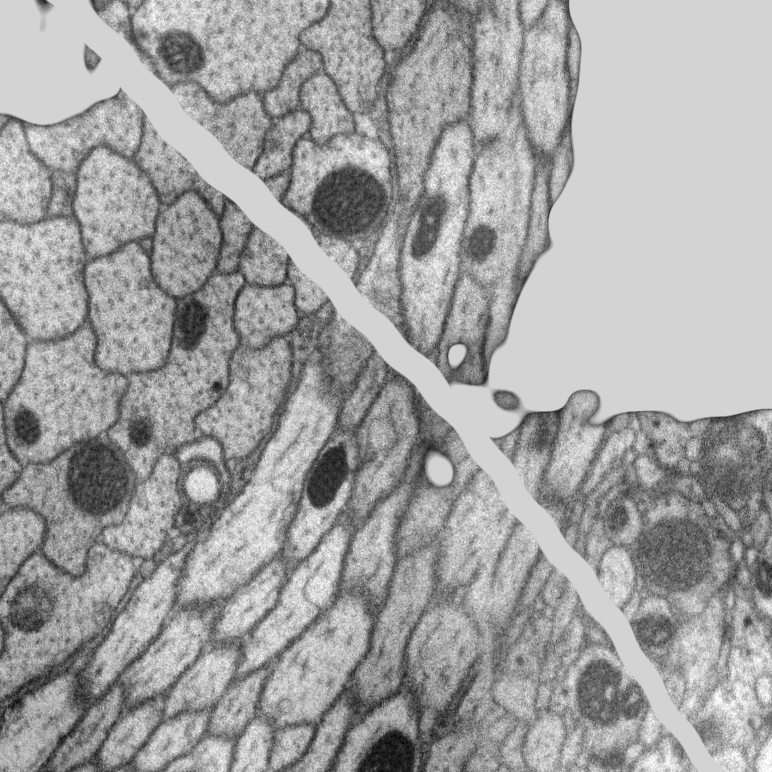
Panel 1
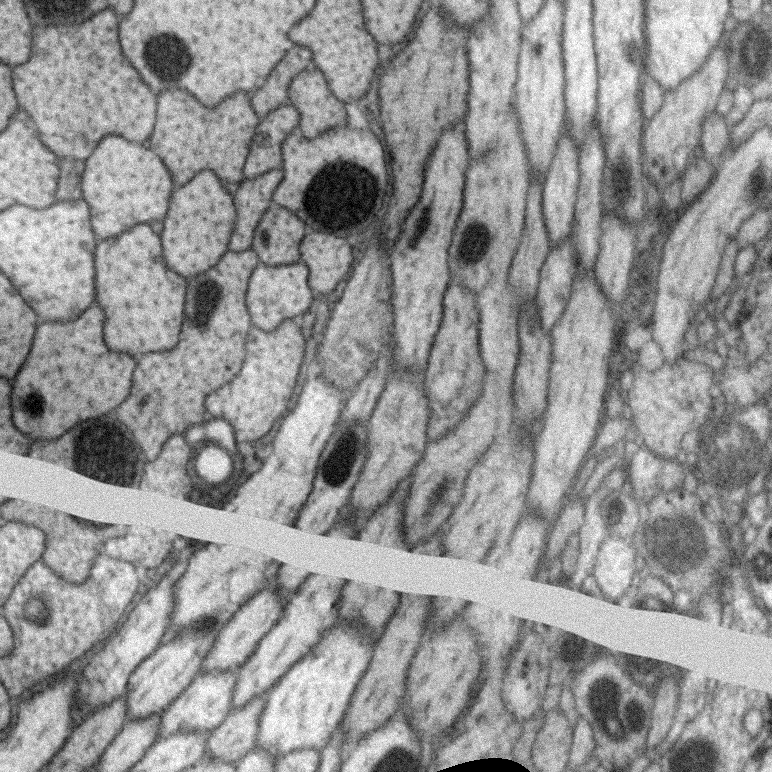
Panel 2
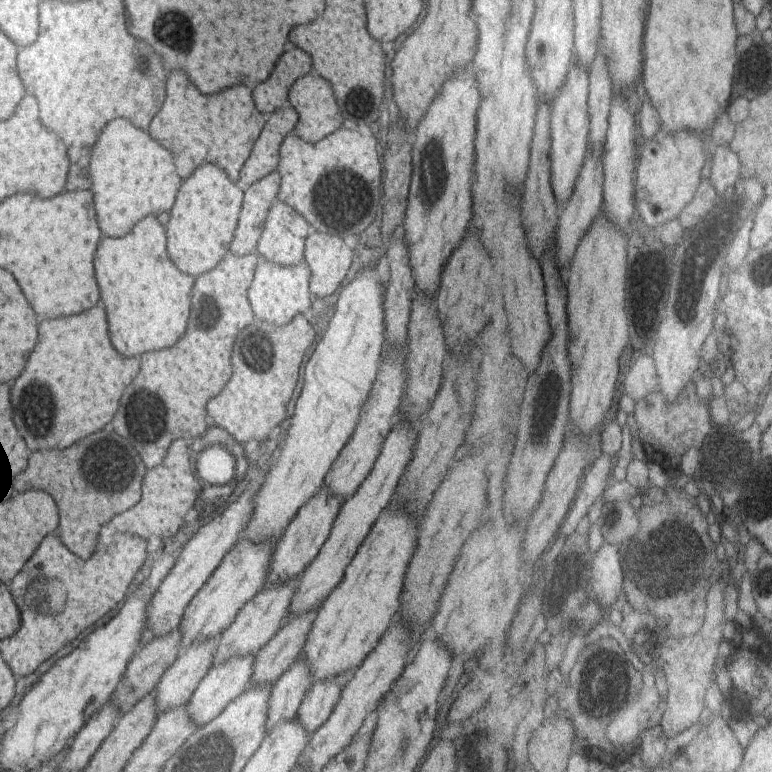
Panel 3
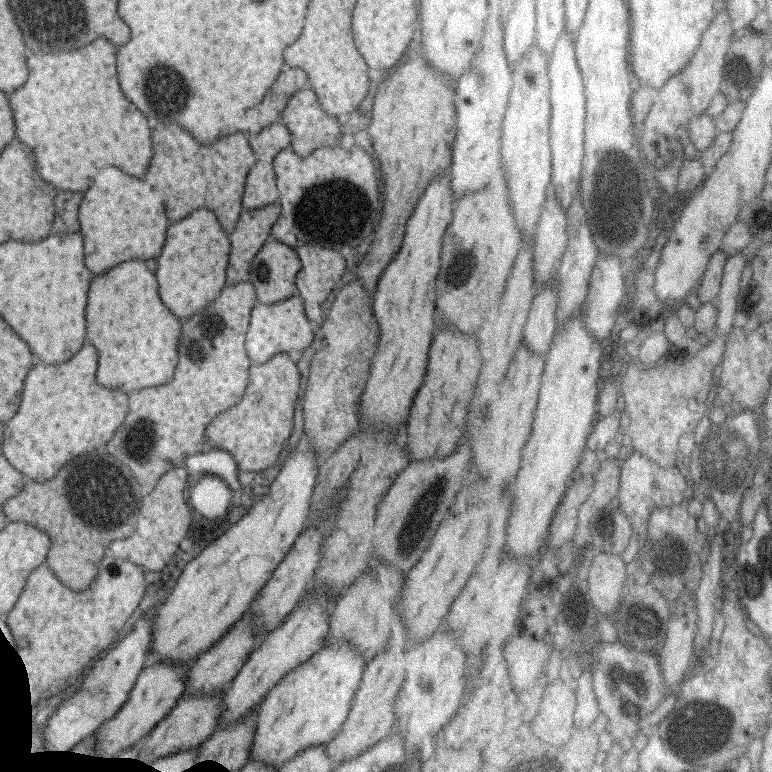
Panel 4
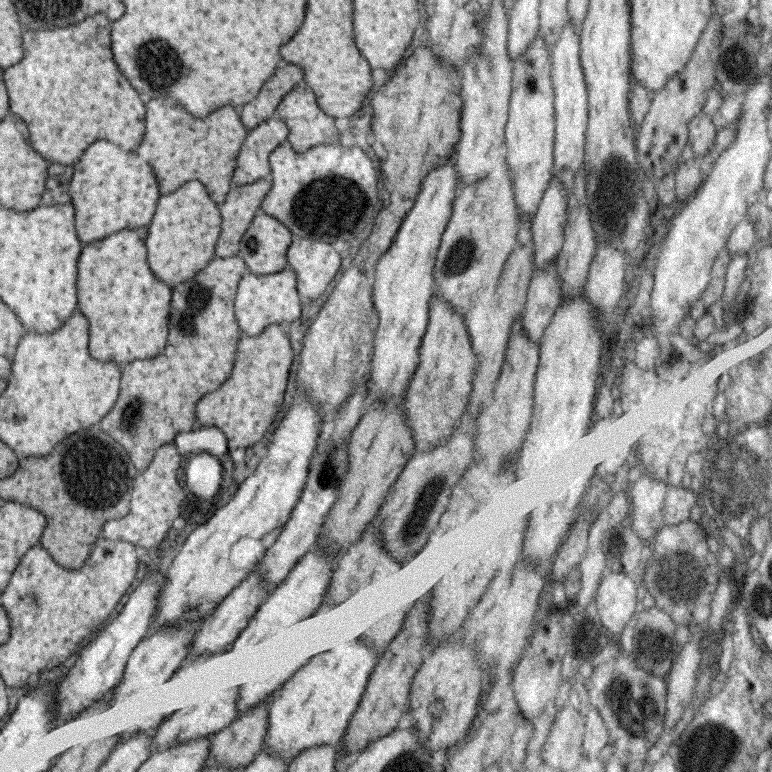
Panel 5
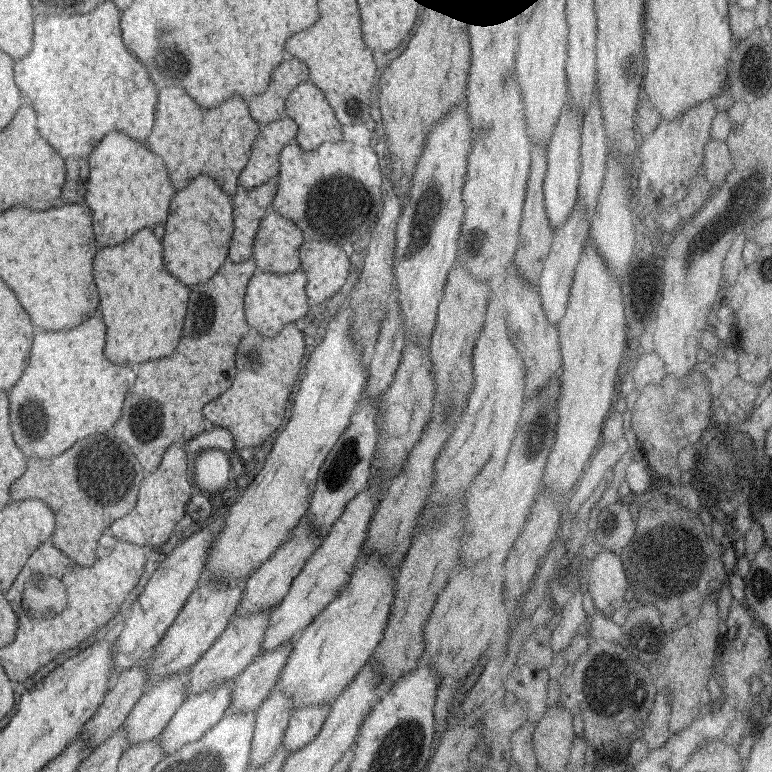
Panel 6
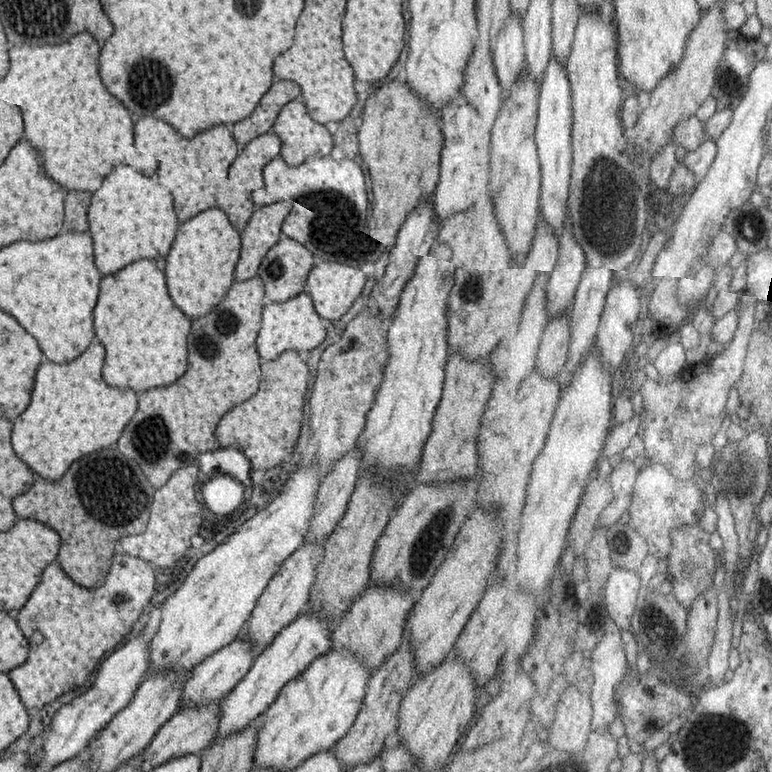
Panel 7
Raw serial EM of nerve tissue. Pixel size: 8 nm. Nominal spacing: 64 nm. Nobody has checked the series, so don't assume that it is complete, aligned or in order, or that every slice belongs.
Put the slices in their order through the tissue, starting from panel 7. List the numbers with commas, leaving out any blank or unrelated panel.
7, 4, 5, 2, 1, 6, 3

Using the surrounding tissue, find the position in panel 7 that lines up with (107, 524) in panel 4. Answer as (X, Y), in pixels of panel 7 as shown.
(118, 517)

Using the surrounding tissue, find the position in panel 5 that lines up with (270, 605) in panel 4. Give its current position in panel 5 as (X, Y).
(261, 584)

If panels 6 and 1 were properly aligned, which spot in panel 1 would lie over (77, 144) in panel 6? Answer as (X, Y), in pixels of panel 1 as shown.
(68, 152)

